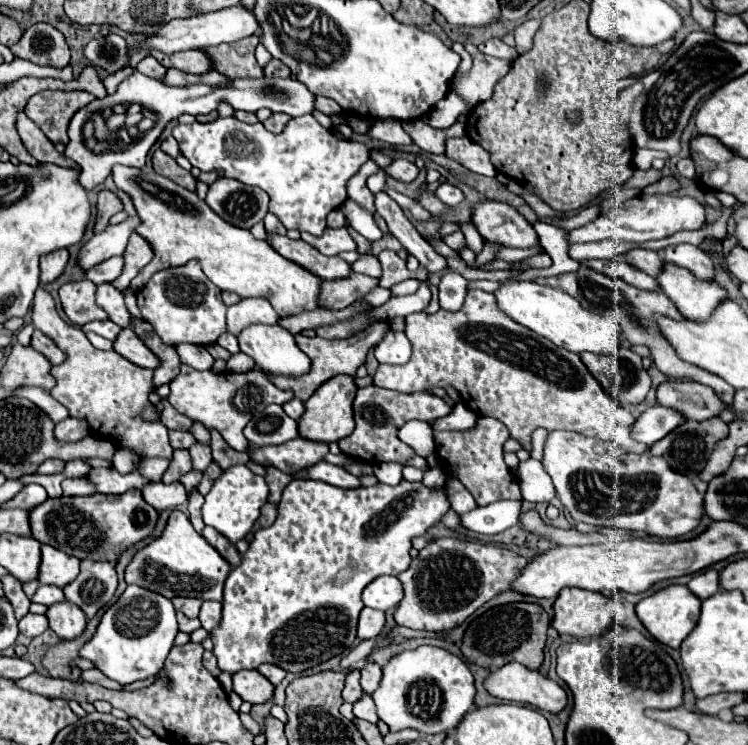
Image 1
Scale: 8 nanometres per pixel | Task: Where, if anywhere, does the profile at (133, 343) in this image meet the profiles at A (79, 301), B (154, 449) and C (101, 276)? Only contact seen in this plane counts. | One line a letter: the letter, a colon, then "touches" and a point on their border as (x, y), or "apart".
A: apart
B: touches (131, 361)
C: apart

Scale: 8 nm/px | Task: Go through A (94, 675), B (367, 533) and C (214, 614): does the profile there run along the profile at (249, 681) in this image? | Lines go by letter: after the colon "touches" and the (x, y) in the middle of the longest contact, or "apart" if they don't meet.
A: apart
B: touches (244, 669)
C: apart

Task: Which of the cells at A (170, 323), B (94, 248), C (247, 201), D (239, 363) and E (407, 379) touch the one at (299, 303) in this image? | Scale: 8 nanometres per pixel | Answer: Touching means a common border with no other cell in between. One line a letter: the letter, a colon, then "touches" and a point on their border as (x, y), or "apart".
A: touches (182, 265)
B: touches (140, 223)
C: touches (224, 218)
D: apart
E: apart

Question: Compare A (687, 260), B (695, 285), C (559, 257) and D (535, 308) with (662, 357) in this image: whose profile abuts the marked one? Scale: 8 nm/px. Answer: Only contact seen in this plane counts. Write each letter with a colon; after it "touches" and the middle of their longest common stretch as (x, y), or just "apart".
A: apart
B: touches (673, 303)
C: touches (557, 275)
D: touches (581, 305)

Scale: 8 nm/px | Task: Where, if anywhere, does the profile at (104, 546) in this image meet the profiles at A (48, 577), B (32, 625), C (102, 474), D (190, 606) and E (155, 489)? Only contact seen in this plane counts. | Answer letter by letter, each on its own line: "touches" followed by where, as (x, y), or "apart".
A: touches (62, 551)
B: apart
C: touches (119, 493)
D: apart
E: touches (147, 502)

